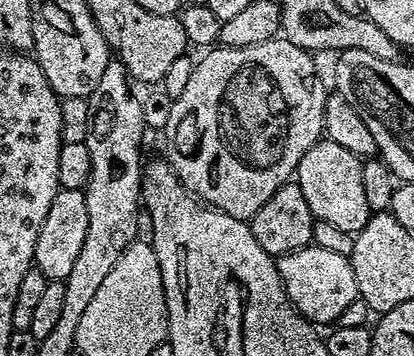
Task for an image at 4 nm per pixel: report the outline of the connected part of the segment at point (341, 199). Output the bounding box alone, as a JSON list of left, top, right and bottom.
[294,140,370,235]

